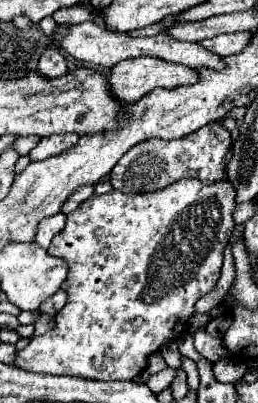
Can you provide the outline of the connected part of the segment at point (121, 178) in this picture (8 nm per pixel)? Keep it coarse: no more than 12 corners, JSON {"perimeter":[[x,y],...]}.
{"perimeter":[[222,122],[176,140],[146,140],[110,172],[120,192],[226,176]]}

